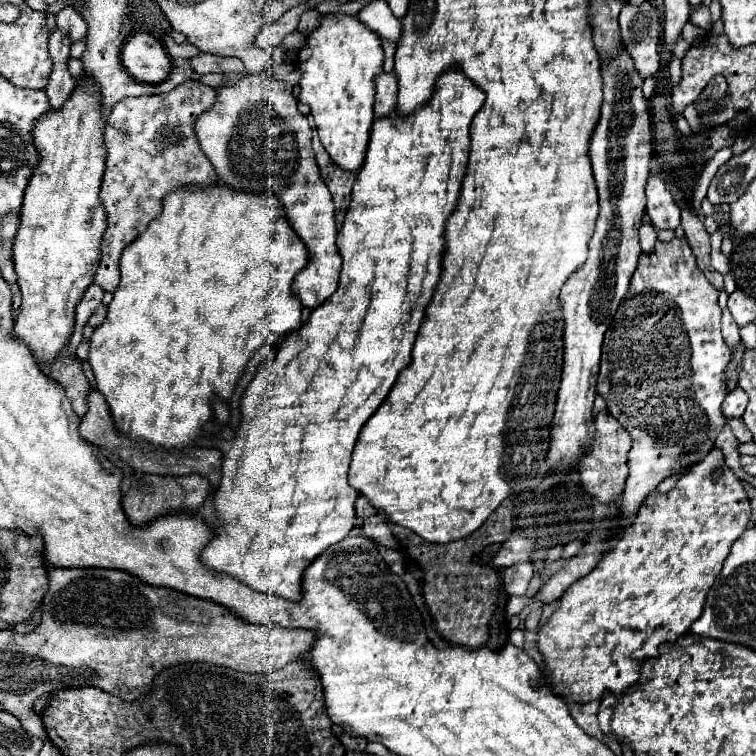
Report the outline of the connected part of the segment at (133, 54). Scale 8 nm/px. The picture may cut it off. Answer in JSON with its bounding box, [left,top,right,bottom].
[122,29,172,83]

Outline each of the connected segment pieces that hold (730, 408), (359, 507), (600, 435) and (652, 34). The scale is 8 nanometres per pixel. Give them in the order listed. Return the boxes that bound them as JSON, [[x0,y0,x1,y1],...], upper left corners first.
[[722,387,748,417],[356,495,376,517],[578,411,630,503],[620,1,660,77]]

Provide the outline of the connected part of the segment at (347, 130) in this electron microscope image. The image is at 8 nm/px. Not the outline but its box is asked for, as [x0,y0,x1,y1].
[296,13,384,171]

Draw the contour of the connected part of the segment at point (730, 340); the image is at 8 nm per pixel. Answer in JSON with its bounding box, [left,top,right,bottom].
[722,309,740,351]

